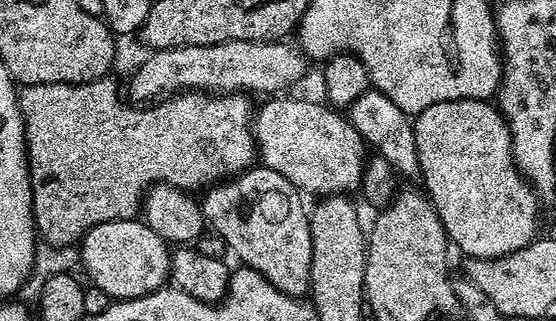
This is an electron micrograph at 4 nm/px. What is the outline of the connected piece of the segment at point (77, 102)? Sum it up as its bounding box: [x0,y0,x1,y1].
[18,77,258,248]

